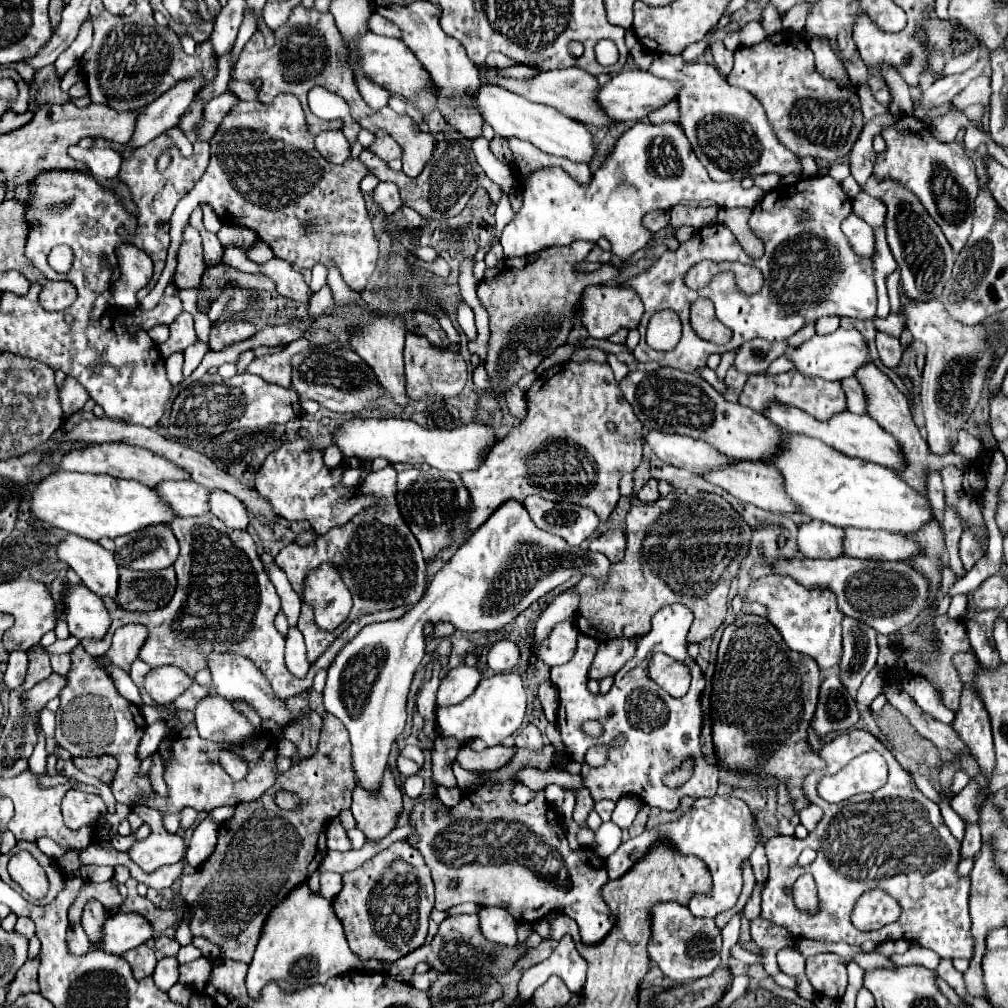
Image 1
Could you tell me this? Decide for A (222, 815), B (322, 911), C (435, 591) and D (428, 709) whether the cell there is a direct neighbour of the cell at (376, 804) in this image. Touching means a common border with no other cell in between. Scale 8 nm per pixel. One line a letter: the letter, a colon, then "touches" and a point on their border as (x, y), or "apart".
A: apart
B: apart
C: touches (379, 784)
D: apart

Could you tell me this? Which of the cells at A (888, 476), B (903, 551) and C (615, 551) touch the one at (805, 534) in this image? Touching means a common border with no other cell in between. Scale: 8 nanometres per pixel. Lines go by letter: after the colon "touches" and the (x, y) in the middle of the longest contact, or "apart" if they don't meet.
A: touches (827, 523)
B: touches (841, 541)
C: apart

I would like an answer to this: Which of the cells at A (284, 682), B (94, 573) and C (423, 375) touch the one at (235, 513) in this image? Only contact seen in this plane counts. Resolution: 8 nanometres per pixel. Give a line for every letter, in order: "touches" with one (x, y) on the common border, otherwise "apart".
A: touches (226, 523)
B: apart
C: apart

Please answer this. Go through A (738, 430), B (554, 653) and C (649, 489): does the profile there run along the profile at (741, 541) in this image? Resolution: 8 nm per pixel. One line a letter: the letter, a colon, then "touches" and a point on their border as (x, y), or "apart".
A: apart
B: touches (576, 626)
C: touches (649, 503)

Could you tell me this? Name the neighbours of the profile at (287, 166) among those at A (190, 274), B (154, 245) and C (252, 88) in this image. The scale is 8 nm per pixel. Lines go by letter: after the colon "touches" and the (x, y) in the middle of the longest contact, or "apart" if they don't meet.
A: touches (178, 251)
B: touches (175, 208)
C: touches (248, 100)

